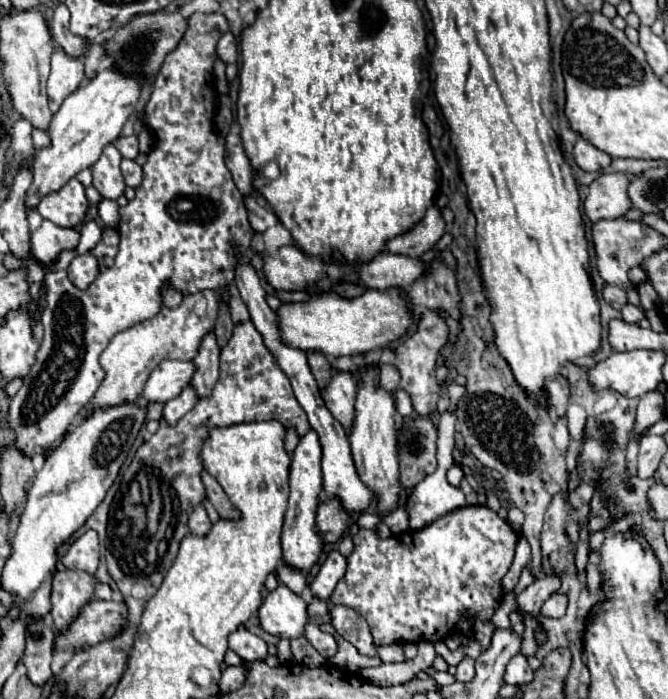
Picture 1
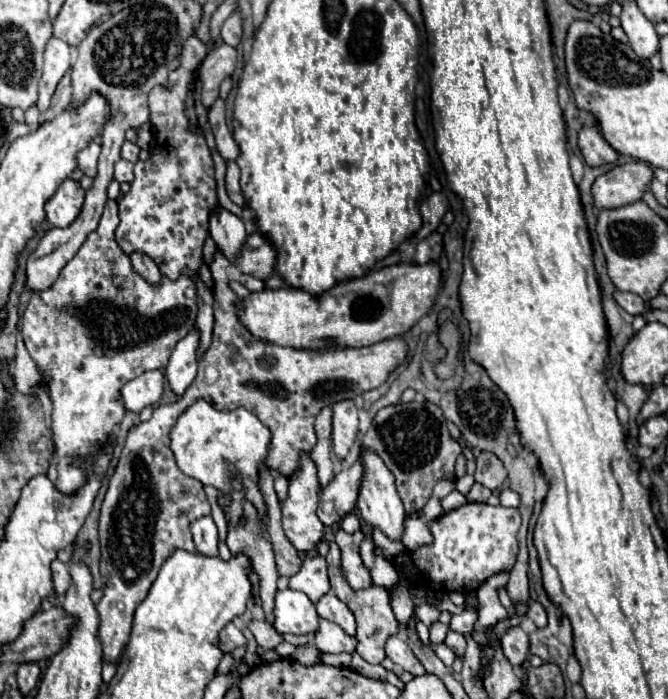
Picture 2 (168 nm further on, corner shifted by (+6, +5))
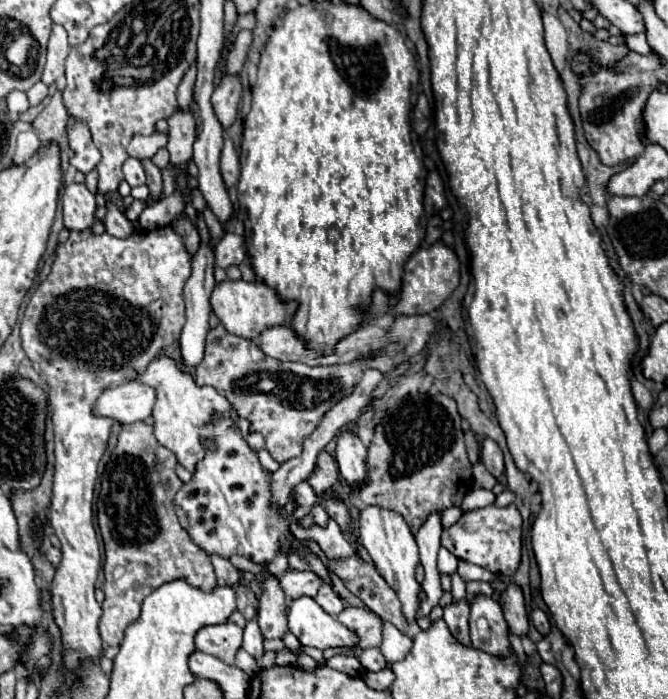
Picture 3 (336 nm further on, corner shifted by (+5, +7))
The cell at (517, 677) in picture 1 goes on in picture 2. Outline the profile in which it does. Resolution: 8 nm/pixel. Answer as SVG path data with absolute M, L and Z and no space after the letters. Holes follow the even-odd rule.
M508 627L502 635L502 651L514 667L524 665L528 657L528 635L520 627Z

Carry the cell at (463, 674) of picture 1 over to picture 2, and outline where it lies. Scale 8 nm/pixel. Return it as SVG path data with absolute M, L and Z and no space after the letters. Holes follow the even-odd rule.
M448 631L444 645L448 645L456 655L464 655L464 651L466 651L466 639L464 639L464 635L460 635L456 631Z

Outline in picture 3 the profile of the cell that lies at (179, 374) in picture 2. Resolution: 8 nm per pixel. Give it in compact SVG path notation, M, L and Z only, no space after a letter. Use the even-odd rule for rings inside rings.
M201 243L199 251L195 253L193 257L193 273L191 277L187 279L185 283L185 291L183 291L183 297L185 297L185 305L187 305L187 323L183 327L183 333L181 333L181 339L179 339L179 347L181 347L181 363L183 367L197 367L203 359L203 351L205 351L205 339L207 339L207 333L209 333L209 297L211 297L211 291L215 289L215 277L213 277L213 251Z

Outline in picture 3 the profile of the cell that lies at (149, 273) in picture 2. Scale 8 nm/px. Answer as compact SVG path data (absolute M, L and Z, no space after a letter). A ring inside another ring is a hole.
M105 201L107 205L107 217L105 217L105 227L109 235L115 235L119 239L127 239L139 231L139 225L129 221L111 201Z

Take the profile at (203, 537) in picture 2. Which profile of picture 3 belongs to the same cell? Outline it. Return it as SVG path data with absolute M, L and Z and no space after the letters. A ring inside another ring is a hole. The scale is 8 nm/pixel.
M213 553L213 555L211 555L211 565L213 565L213 569L215 569L215 575L217 575L217 581L219 581L219 583L229 583L231 587L235 587L235 583L239 581L241 571L235 569L229 559Z

